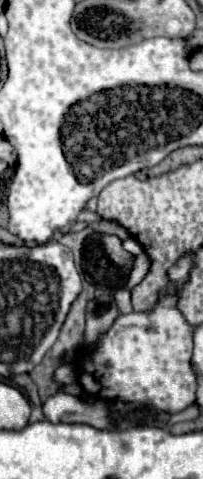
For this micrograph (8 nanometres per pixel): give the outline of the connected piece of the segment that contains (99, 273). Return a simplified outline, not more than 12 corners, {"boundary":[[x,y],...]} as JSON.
{"boundary":[[92,232],[82,276],[106,290],[126,286],[134,256],[114,234]]}

